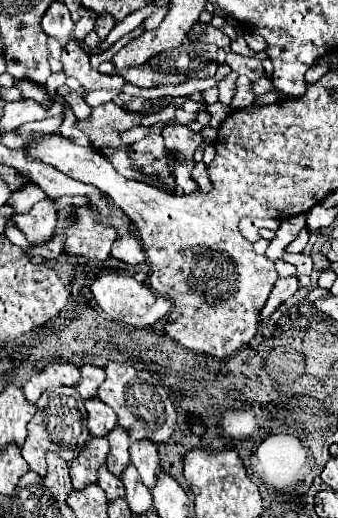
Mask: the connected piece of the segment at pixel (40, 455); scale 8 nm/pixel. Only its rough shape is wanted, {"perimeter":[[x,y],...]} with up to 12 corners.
{"perimeter":[[45,405],[29,423],[21,455],[45,477],[45,453],[57,449],[45,433]]}

